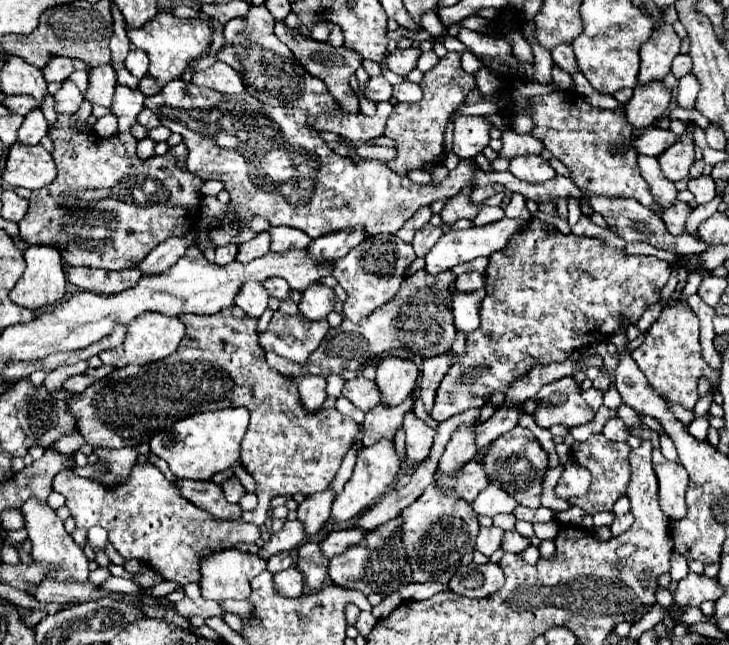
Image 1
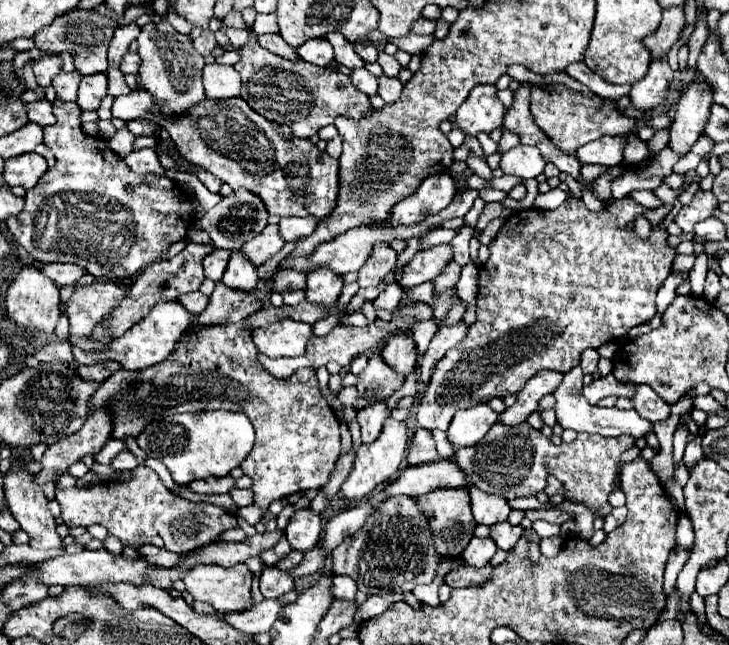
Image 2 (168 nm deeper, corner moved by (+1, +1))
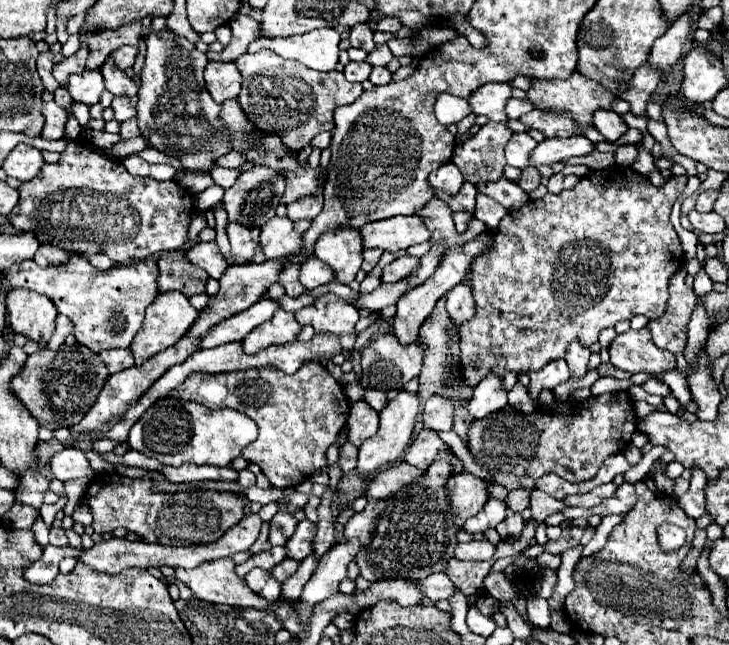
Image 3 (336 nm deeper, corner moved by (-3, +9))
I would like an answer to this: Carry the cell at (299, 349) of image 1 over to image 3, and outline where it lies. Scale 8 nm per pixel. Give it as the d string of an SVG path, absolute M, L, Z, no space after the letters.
M277 310L271 320L253 328L253 332L249 332L249 336L245 336L245 340L241 340L243 352L253 354L253 352L259 352L261 348L267 348L271 344L293 342L295 336L299 334L299 330L301 330L301 326L297 324L293 312Z

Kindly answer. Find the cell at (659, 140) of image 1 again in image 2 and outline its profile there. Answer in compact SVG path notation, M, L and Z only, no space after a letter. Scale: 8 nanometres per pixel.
M605 136L601 140L589 142L577 150L577 158L581 164L603 164L617 166L623 162L625 140L617 136Z

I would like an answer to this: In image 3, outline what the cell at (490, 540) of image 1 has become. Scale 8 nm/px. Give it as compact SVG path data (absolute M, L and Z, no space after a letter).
M473 540L467 544L457 544L455 558L457 560L491 560L495 554L495 546L489 540Z

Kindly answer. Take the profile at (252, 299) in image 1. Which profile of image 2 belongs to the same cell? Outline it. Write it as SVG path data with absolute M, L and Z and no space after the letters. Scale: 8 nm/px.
M233 250L229 266L223 274L223 284L233 288L233 290L241 290L247 294L253 294L259 286L259 278L257 278L257 268L245 260L245 256L239 250Z

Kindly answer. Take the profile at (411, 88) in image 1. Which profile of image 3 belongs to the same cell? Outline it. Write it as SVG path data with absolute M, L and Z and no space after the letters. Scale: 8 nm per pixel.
M375 66L369 74L369 80L375 84L375 86L383 86L383 84L389 84L391 82L391 72L385 68L385 66Z

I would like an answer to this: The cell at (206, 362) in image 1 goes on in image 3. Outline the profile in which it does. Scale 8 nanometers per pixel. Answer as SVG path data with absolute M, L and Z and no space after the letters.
M317 360L301 364L291 376L269 366L229 374L193 374L169 396L193 400L207 408L229 406L255 420L259 436L243 450L243 458L255 462L275 488L297 486L313 472L325 468L325 452L345 428L349 416L343 386Z

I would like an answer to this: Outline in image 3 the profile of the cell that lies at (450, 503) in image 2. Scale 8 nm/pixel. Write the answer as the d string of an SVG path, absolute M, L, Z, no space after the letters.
M467 472L451 474L447 484L453 484L453 514L457 528L461 528L463 522L477 514L489 500L487 484Z

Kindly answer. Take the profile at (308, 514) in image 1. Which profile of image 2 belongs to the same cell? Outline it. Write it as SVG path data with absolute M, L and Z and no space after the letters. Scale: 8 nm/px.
M303 508L293 514L289 526L285 528L285 536L293 550L307 552L319 542L321 526L321 518L311 508Z

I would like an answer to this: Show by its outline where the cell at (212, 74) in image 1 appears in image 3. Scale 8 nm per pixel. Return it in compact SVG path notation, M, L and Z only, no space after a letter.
M209 62L205 66L205 86L211 94L211 98L217 104L223 104L225 100L237 98L241 90L241 74L237 72L235 64L219 64Z

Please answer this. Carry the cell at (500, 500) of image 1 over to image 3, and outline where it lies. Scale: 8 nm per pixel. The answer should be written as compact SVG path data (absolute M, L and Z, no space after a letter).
M489 498L487 504L481 508L481 512L477 512L463 524L463 530L469 534L483 534L485 530L495 528L505 518L505 512L507 512L505 502Z

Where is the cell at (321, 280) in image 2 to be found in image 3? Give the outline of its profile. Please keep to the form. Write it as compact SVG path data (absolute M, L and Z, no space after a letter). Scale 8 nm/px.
M337 228L317 238L313 254L335 270L335 280L349 284L363 264L361 234L355 228Z

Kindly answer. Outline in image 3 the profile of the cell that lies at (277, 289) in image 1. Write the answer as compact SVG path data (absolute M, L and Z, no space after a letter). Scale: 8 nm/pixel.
M313 256L313 258L309 258L301 264L301 284L305 288L313 290L313 288L329 284L329 282L335 282L333 280L333 270L325 262L321 262Z

